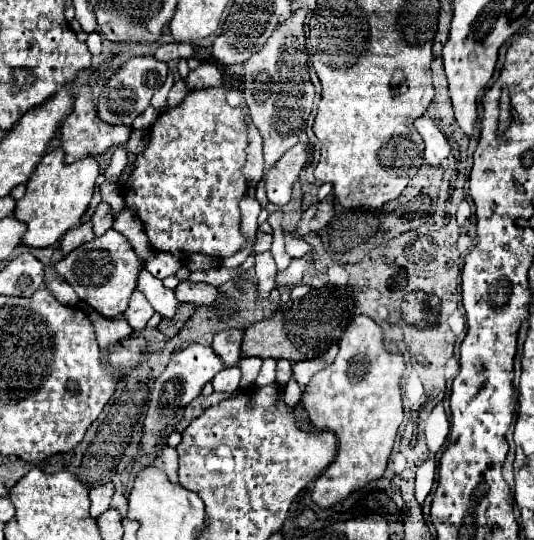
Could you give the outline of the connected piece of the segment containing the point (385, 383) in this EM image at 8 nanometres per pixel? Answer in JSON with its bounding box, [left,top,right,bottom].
[303,315,405,508]

